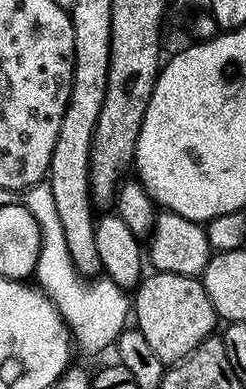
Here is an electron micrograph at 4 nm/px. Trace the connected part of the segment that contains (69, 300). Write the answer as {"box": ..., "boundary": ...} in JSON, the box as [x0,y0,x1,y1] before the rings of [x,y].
{"box":[20,184,131,354],"boundary":[[[46,184],[31,186],[29,190],[21,191],[20,202],[29,208],[34,218],[40,220],[42,227],[42,255],[38,257],[36,267],[36,279],[38,278],[39,282],[37,285],[62,315],[77,349],[79,346],[80,349],[94,354],[105,346],[113,347],[131,321],[131,295],[117,286],[109,276],[98,276],[93,281],[88,281],[79,274],[69,254],[64,228],[61,227],[50,189]]]}

